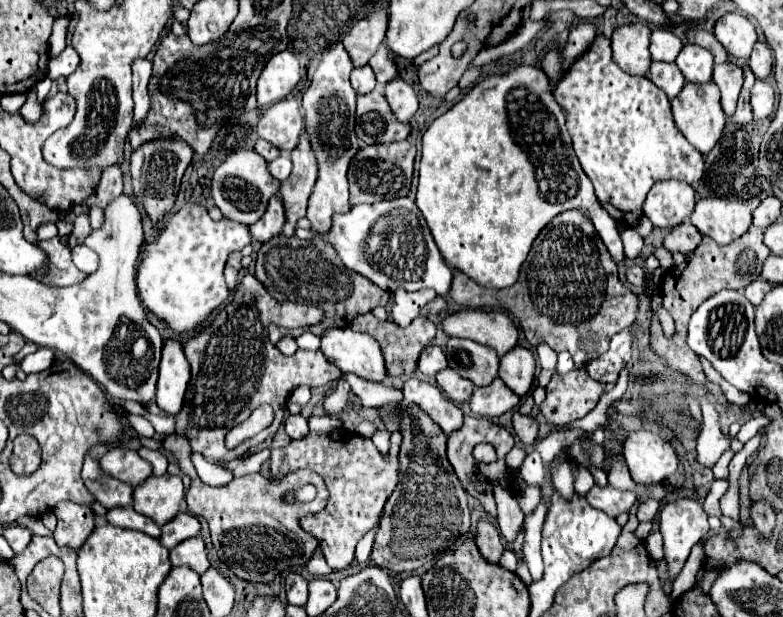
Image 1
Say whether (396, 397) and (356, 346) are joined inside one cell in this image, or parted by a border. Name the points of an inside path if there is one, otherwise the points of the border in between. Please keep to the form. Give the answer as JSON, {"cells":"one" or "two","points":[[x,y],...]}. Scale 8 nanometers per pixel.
{"cells":"two","points":[[341,371],[357,374],[358,376],[360,376],[361,379],[365,378],[366,380],[375,383],[382,382]]}

